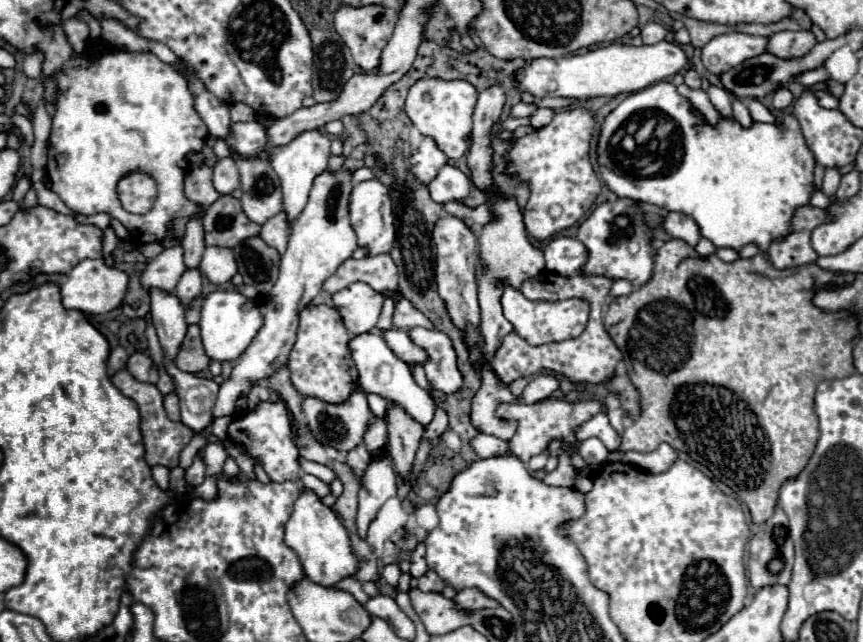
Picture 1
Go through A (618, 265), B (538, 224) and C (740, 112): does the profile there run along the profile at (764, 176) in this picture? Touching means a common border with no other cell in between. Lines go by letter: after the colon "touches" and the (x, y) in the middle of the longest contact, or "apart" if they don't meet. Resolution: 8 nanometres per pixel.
A: touches (628, 198)
B: touches (599, 177)
C: touches (742, 125)

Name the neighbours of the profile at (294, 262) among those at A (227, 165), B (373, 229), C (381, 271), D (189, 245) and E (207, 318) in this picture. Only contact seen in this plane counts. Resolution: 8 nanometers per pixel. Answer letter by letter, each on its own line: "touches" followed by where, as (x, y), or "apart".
A: apart
B: touches (349, 218)
C: touches (335, 271)
D: apart
E: touches (255, 336)

